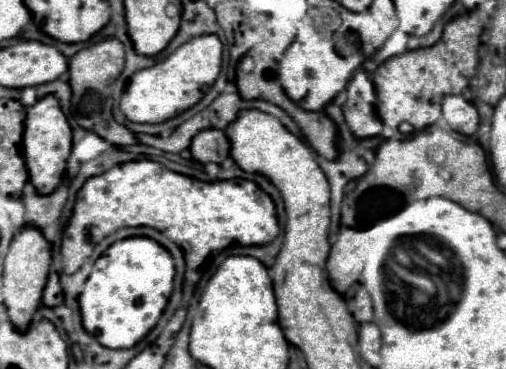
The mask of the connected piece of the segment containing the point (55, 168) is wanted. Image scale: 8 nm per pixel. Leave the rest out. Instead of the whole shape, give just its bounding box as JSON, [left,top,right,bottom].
[23,96,71,194]

